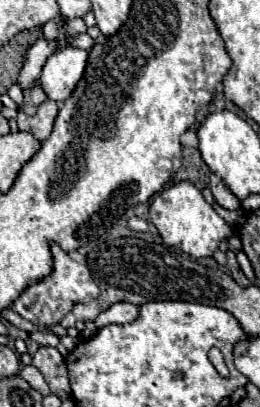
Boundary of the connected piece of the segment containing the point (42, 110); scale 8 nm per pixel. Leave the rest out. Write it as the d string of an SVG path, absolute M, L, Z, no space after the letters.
M46 99L46 101L38 107L36 115L30 117L30 115L27 115L24 111L18 113L18 129L20 129L20 131L30 131L38 141L46 141L46 139L50 137L50 133L52 133L52 125L54 125L54 121L56 121L56 113L58 113L56 101Z

